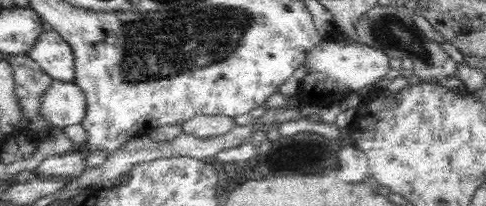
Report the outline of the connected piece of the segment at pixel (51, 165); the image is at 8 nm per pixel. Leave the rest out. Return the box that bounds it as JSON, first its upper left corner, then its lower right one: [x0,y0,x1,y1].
[34,148,87,178]

